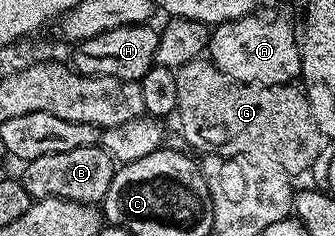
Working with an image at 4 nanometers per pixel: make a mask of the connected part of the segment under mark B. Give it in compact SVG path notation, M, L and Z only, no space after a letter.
M100 144L77 147L72 151L44 153L37 159L26 162L22 169L19 180L34 200L57 197L92 205L100 204L104 200L116 173L112 157Z

